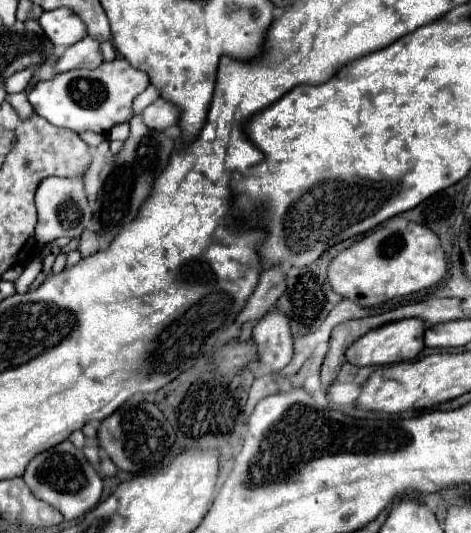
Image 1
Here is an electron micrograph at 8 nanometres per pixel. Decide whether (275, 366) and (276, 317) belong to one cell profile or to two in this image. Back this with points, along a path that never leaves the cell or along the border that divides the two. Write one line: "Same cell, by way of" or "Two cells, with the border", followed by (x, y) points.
Same cell, by way of (286, 344)

